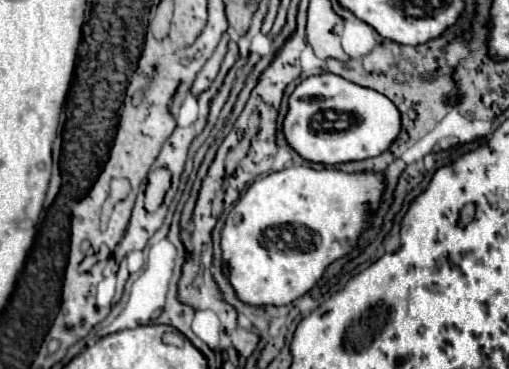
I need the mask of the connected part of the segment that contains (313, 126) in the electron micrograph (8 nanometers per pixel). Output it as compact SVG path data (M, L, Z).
M328 72L310 76L294 88L282 122L288 146L304 160L316 164L342 164L376 157L390 147L400 130L400 112L384 94Z

